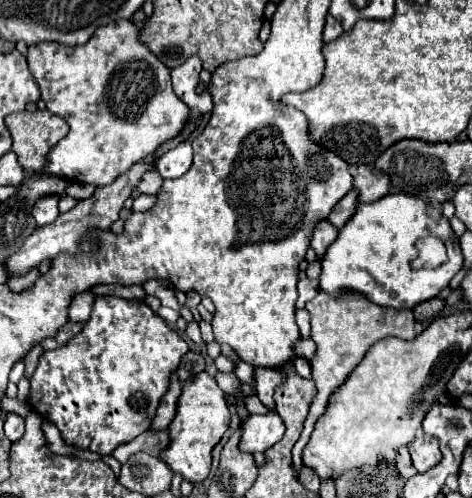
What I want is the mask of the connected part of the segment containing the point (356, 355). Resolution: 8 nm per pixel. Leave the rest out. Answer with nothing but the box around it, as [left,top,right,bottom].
[292,291,416,475]

